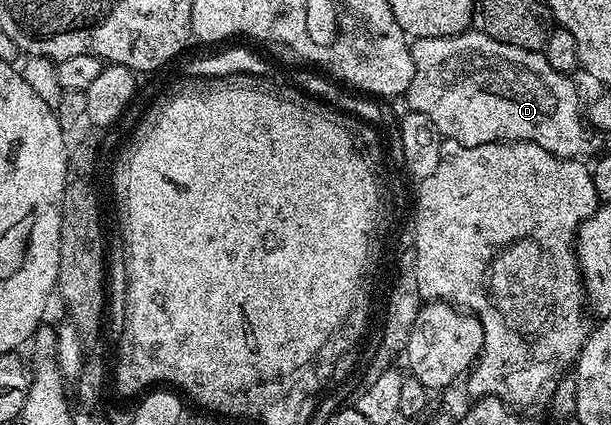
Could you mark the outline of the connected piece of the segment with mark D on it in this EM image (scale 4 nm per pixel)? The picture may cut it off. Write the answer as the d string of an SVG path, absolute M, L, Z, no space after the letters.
M467 30L455 36L414 40L410 53L414 73L404 93L407 109L424 114L442 138L468 146L527 140L564 160L595 155L595 133L584 123L584 104L578 101L577 86L567 73L552 70L542 52L520 50L496 42L487 32Z

